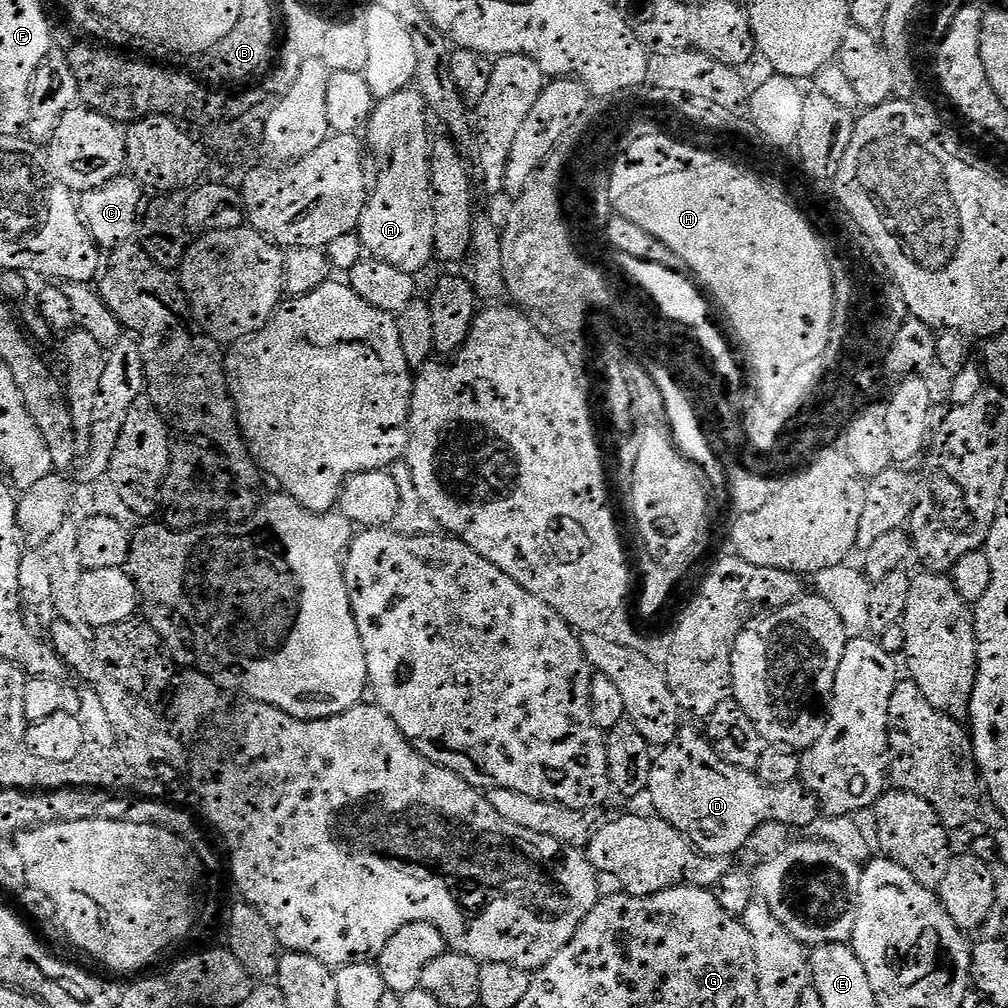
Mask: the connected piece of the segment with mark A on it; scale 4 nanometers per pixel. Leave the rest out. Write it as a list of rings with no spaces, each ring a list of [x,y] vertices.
[[[409,86],[398,94],[383,97],[372,110],[371,123],[376,124],[386,147],[392,151],[388,160],[388,169],[380,176],[376,189],[371,189],[364,205],[364,213],[360,215],[358,237],[373,260],[381,260],[403,272],[420,274],[436,256],[436,199],[432,189],[430,166],[430,139],[428,140],[428,118],[430,111],[423,96],[415,87]]]

